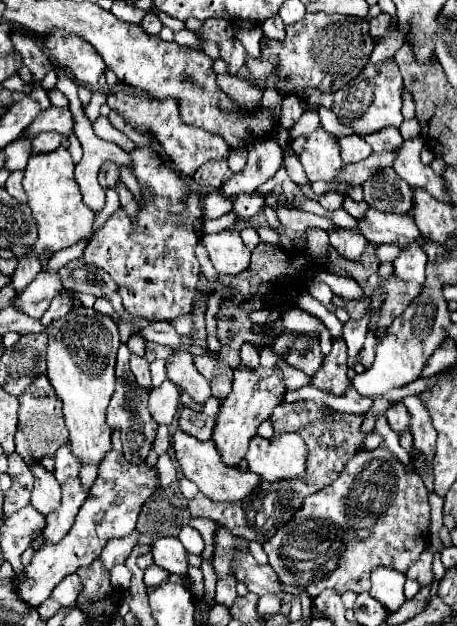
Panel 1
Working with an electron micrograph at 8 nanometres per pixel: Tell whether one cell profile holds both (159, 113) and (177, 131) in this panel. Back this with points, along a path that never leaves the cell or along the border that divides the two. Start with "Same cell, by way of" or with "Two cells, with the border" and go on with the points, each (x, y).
Same cell, by way of (174, 114)

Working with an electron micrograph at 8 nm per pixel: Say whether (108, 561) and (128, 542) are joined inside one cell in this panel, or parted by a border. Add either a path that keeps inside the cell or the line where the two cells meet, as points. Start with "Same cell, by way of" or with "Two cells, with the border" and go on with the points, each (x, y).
Same cell, by way of (109, 559)

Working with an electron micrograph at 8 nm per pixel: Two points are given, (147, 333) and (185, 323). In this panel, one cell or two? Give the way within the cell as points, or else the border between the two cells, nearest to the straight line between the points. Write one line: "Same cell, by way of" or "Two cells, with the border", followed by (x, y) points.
Two cells, with the border (171, 321), (171, 324), (175, 327), (175, 330), (177, 330), (177, 332), (182, 336), (183, 346)

